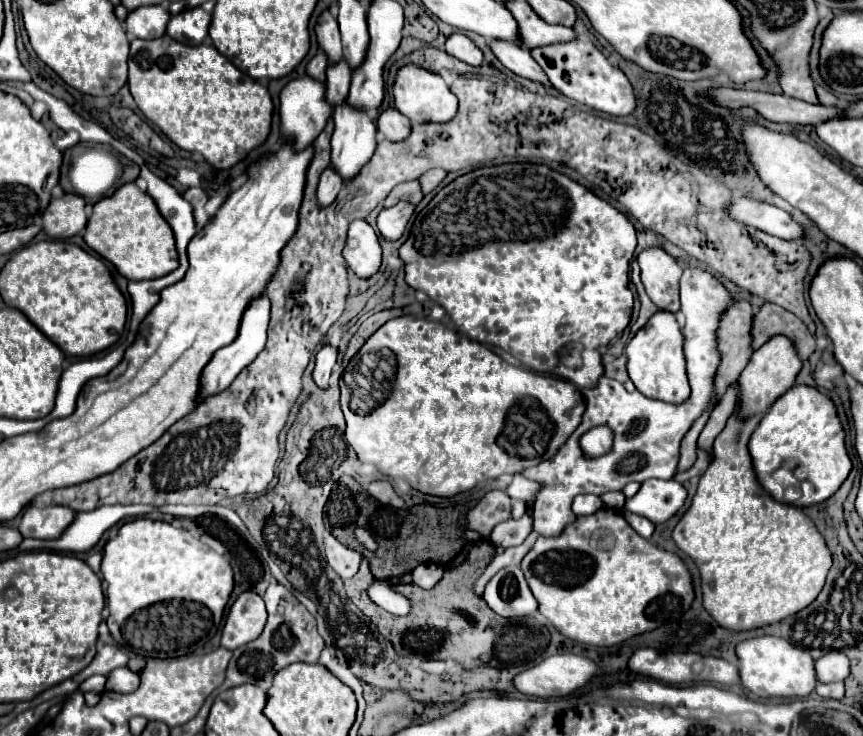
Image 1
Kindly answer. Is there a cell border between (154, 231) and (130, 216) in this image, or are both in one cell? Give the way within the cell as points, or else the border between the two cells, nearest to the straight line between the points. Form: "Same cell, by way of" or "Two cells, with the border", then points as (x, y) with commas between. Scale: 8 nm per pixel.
Same cell, by way of (142, 224)

